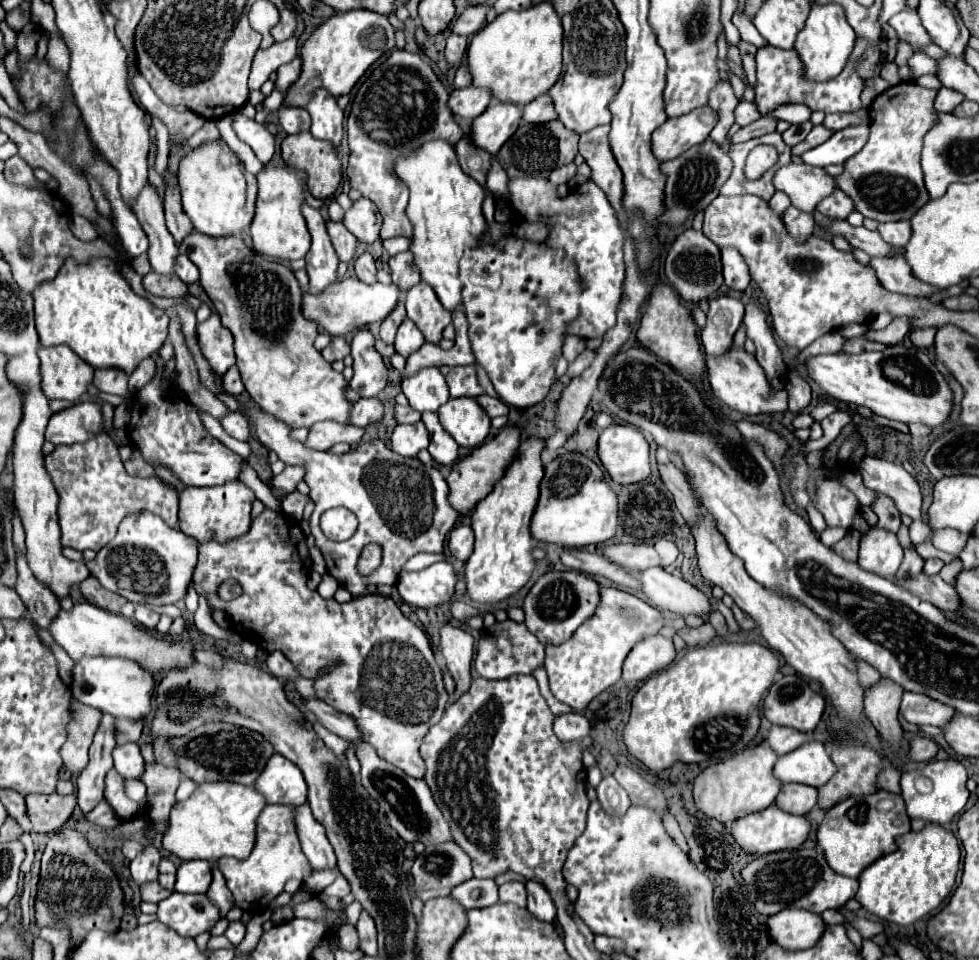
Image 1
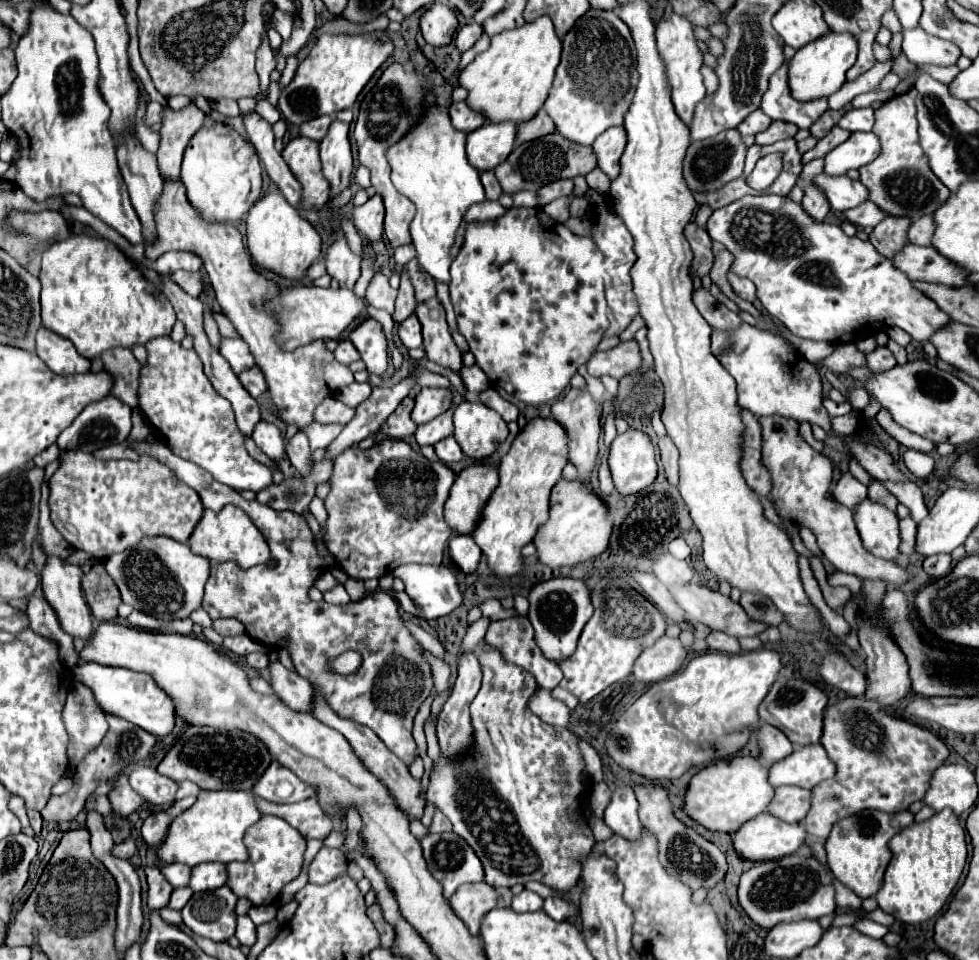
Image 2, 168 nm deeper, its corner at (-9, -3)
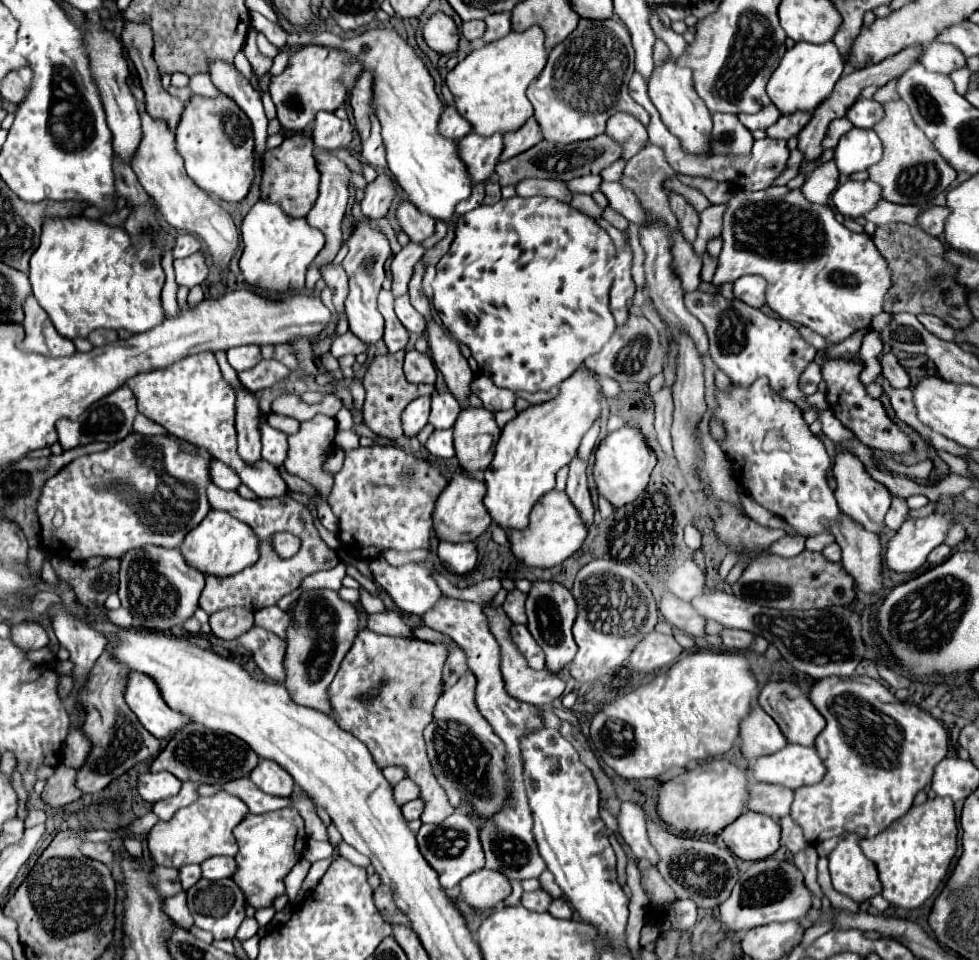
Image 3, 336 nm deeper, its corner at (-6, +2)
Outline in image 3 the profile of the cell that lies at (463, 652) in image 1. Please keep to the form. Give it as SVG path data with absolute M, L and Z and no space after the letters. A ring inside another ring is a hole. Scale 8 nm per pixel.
M473 672L459 678L455 686L445 690L439 698L433 722L425 728L427 756L433 766L437 782L447 792L447 798L455 810L465 812L471 818L489 818L509 804L507 776L505 776L505 746L485 718L481 718L475 704L477 680Z

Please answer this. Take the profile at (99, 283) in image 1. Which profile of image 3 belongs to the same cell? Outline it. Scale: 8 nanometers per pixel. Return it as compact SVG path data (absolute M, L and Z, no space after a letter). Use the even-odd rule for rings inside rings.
M85 216L49 218L41 232L41 244L31 256L29 282L33 286L33 296L49 314L57 332L73 340L79 336L87 336L97 328L125 328L137 334L161 324L165 312L159 296L165 284L165 274L161 268L161 250L153 240L155 234L131 236L121 226L109 226L105 222L91 220Z

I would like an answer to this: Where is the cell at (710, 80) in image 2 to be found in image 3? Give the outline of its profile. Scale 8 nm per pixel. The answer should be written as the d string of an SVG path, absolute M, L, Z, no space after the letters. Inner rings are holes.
M649 6L649 14L651 14L651 16L649 16L649 24L651 24L653 32L655 32L655 38L663 40L663 42L671 48L673 58L677 58L677 56L679 56L679 50L685 48L685 40L683 40L683 36L681 36L681 34L675 34L671 28L663 26L663 22L661 22L661 18L659 18L659 14L655 12L653 6Z

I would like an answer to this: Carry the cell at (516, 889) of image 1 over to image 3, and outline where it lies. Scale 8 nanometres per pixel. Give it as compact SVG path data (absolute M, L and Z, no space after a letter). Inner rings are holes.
M535 890L535 892L525 892L521 904L533 912L547 912L549 902L553 902L551 894L547 894L545 890Z

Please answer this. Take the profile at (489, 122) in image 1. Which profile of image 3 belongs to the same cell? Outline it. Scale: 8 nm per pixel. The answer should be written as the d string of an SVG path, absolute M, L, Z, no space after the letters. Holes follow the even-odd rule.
M467 134L461 142L457 142L457 150L461 154L461 162L465 162L465 168L469 170L469 176L473 178L473 184L479 184L493 176L503 150L503 136L493 134L483 138L479 134Z

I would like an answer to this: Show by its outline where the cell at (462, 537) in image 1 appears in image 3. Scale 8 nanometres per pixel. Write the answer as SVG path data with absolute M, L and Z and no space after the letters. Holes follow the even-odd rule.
M441 542L437 554L439 560L447 564L445 568L451 574L465 574L473 570L473 566L477 564L477 550L473 542L459 542L459 544Z

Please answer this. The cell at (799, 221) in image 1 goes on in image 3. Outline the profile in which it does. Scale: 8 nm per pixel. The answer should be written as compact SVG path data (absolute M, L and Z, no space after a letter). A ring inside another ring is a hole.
M833 160L829 162L823 162L819 164L811 174L809 178L805 180L801 192L805 194L805 198L809 202L815 202L815 204L827 204L831 192L839 186L839 170L835 166Z

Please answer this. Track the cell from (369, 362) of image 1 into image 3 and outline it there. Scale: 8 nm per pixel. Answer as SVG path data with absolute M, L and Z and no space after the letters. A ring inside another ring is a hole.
M355 222L351 236L347 238L349 254L343 260L343 268L349 276L349 298L345 302L345 312L349 318L349 330L361 338L365 344L375 344L383 338L383 318L377 310L377 294L381 290L381 284L385 280L385 260L391 256L391 246L387 236L371 228L367 222Z

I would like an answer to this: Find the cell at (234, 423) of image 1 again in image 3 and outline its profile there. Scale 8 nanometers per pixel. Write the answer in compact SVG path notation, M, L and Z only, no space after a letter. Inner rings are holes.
M263 424L261 428L261 444L263 444L263 460L271 462L273 466L281 466L287 454L287 436L281 430Z

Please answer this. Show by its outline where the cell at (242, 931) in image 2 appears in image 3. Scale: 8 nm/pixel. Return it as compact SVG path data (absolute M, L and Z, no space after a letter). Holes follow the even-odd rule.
M245 918L245 920L241 922L241 926L239 926L239 930L237 930L235 938L237 938L239 942L243 942L243 940L247 940L247 938L255 936L255 934L257 934L257 930L259 930L257 920L255 920L255 918Z

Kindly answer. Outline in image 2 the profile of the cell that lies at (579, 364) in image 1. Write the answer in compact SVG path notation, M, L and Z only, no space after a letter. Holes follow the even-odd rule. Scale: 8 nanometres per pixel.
M626 341L620 343L608 351L600 351L594 353L592 359L588 361L588 373L592 377L602 377L602 375L610 375L616 379L622 379L624 375L636 371L642 365L642 357L640 357L640 347L638 343Z

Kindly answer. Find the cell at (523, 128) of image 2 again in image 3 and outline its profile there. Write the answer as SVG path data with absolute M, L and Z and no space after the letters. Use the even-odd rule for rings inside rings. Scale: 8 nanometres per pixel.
M529 118L519 130L503 134L503 154L501 154L501 162L509 160L529 148L533 148L537 142L541 142L541 128L537 124L535 118Z

